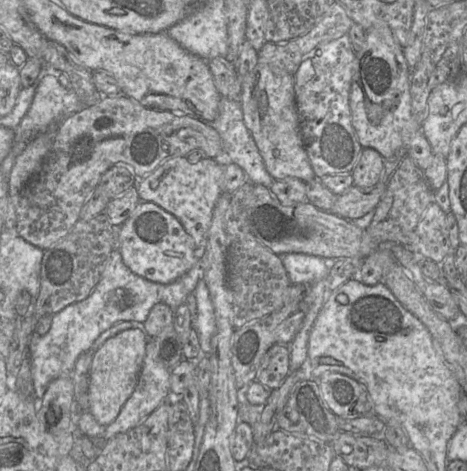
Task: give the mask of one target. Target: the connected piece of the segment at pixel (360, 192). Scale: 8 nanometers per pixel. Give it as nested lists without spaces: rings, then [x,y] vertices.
[[[381,183],[367,188],[352,185],[337,196],[330,212],[347,220],[361,218],[376,208],[385,188],[386,186]]]

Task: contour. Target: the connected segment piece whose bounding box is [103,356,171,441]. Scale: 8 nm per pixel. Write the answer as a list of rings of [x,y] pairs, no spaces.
[[[145,356],[137,385],[117,418],[106,426],[103,441],[136,427],[168,400],[170,378],[170,370]]]

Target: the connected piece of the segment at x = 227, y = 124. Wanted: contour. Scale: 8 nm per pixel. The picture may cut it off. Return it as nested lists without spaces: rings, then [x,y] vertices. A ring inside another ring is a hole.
[[[221,97],[219,115],[214,121],[208,124],[219,133],[223,141],[223,153],[221,156],[214,159],[221,164],[234,163],[240,166],[246,173],[250,182],[253,184],[262,184],[270,188],[274,179],[267,172],[258,147],[250,131],[244,124],[241,102],[231,101]]]

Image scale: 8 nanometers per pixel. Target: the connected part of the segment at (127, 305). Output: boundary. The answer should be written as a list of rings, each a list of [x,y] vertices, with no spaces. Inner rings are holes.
[[[119,248],[114,249],[99,283],[89,297],[54,314],[51,328],[46,334],[33,333],[29,343],[29,358],[36,398],[41,401],[52,380],[58,377],[70,377],[77,359],[91,350],[95,340],[104,331],[123,321],[144,324],[156,304],[165,303],[175,310],[186,303],[188,296],[194,291],[197,299],[195,329],[199,334],[202,351],[209,354],[216,321],[214,306],[203,278],[204,270],[199,258],[195,265],[176,281],[169,284],[152,282],[133,273],[123,262]]]

